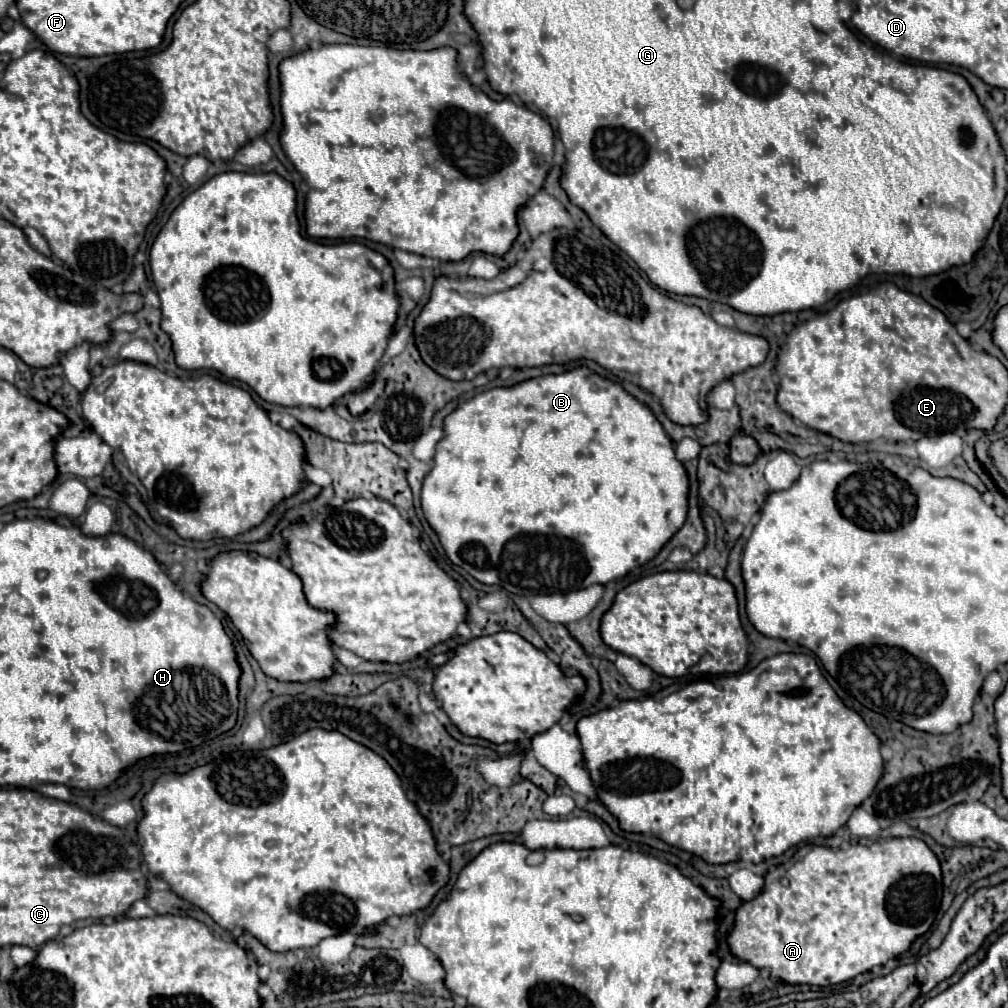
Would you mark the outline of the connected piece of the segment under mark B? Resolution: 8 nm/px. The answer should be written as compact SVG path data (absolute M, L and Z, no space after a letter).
M587 366L569 370L565 374L549 374L531 378L511 388L493 388L477 394L473 400L459 404L459 408L445 418L445 438L437 444L435 464L425 476L421 504L427 522L439 534L439 540L453 564L461 566L475 580L483 584L497 584L511 594L535 596L535 594L567 594L593 584L607 584L623 578L629 570L653 560L669 538L685 524L687 518L687 494L689 476L683 464L675 456L671 438L665 434L661 422L655 418L649 406L635 400L623 386L611 382Z

